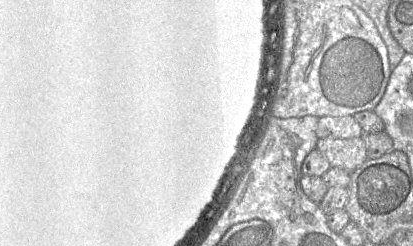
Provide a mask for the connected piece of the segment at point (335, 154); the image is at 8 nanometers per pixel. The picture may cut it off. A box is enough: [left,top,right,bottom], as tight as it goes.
[316,136,368,172]

